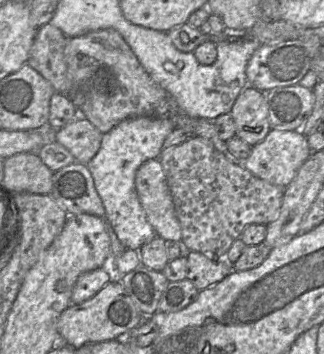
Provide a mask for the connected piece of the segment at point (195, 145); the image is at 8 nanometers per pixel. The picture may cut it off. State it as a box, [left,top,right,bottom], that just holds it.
[159,137,285,258]

